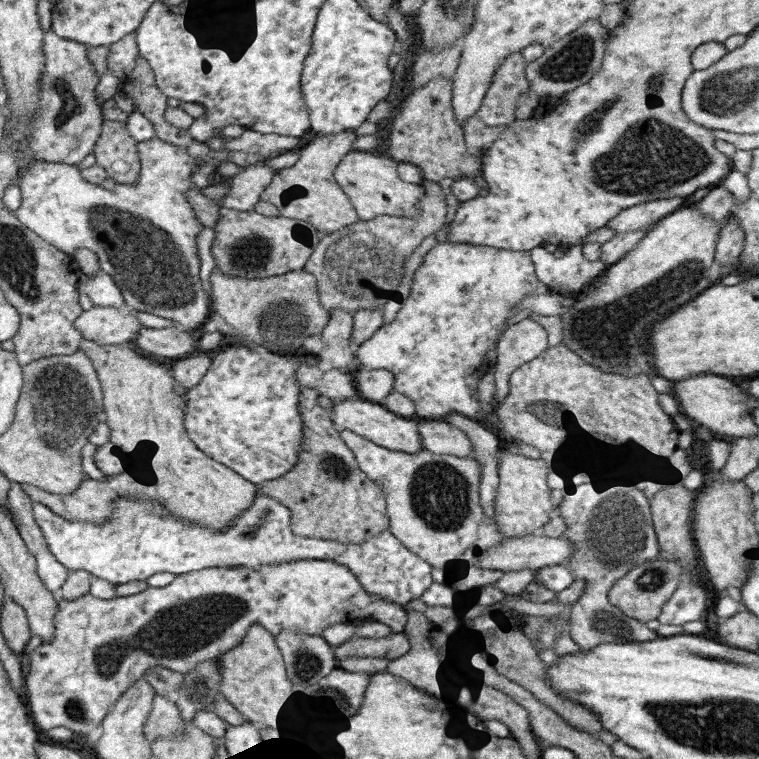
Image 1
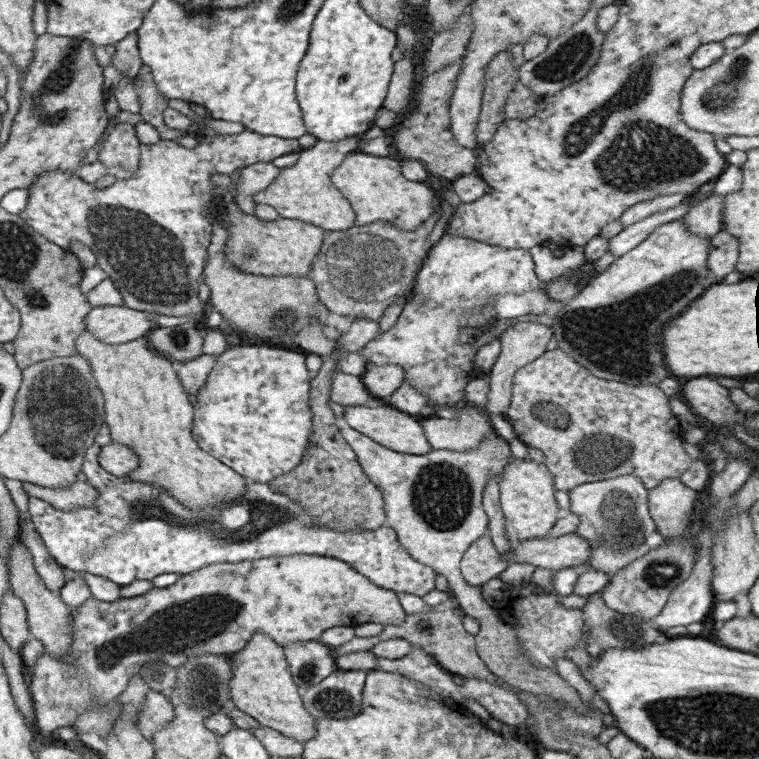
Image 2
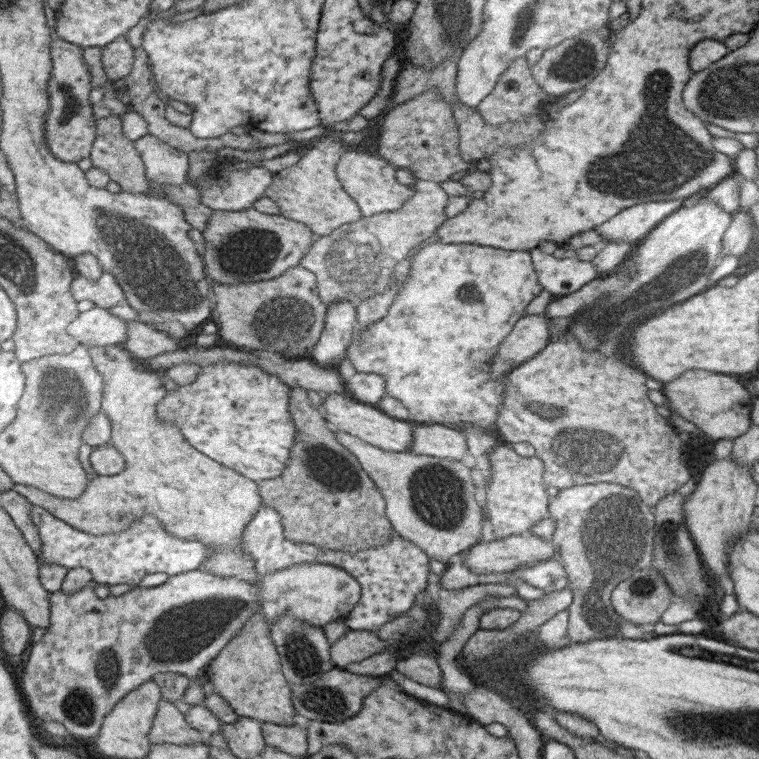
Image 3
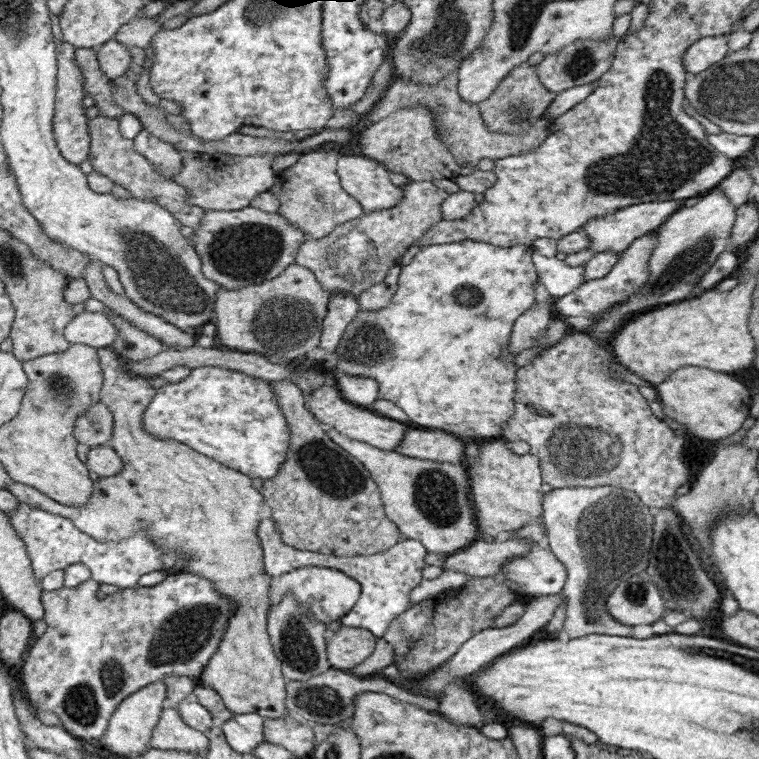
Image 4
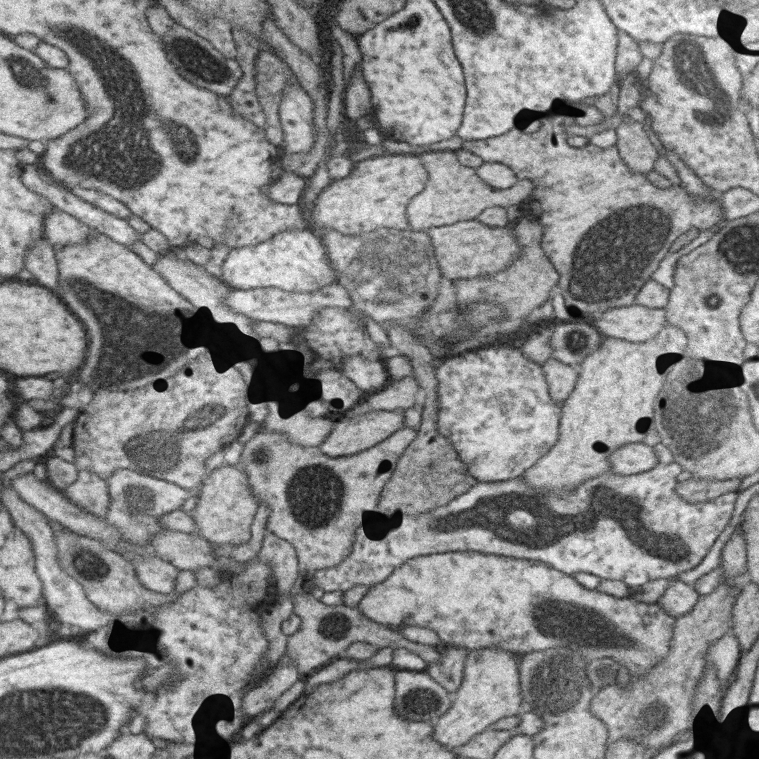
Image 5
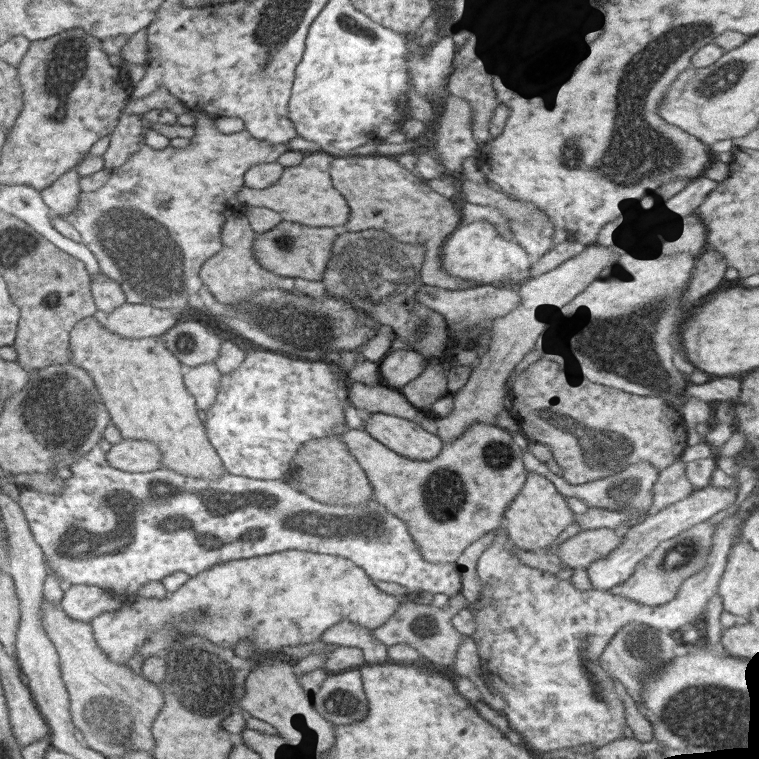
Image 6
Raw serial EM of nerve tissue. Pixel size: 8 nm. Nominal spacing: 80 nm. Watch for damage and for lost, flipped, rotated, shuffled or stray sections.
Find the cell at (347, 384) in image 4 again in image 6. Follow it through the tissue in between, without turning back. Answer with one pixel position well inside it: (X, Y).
(396, 369)

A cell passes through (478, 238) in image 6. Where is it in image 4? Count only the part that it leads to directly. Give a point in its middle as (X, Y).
(439, 350)

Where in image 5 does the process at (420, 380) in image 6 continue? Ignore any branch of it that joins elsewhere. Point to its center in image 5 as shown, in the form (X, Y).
(333, 388)

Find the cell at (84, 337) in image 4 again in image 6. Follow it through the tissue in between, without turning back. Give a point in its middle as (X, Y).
(128, 321)

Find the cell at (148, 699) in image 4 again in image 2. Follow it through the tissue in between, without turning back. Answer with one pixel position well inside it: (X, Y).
(127, 752)

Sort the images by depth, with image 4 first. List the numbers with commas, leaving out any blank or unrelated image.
4, 3, 1, 2, 5, 6

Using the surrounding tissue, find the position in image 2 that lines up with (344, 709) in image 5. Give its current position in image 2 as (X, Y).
(414, 709)

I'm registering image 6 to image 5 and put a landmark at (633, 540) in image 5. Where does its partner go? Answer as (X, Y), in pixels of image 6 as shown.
(125, 540)

